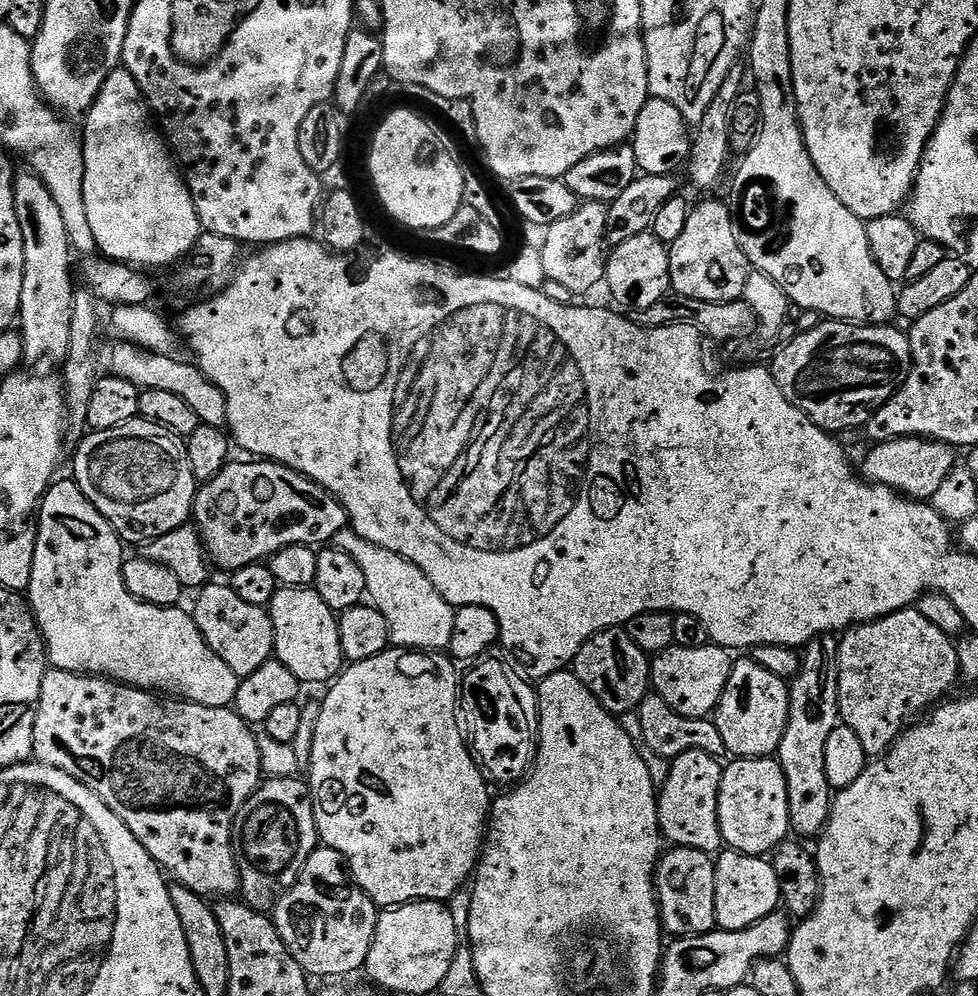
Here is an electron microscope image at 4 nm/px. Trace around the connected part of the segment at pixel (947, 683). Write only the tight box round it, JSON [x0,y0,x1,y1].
[839,606,962,758]

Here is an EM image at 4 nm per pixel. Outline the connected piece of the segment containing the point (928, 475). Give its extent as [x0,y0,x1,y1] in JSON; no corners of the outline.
[863,436,958,502]

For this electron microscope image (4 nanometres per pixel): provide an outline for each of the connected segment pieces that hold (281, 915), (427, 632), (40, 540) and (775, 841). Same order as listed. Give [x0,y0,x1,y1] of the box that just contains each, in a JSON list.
[[274,846,377,978],[334,527,456,650],[26,479,241,708],[718,756,790,857]]

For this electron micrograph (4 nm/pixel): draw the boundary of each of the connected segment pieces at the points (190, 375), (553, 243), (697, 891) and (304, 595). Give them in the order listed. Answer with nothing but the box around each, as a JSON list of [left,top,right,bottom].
[[111,342,228,428],[542,200,608,294],[654,847,717,937],[270,587,346,685]]

